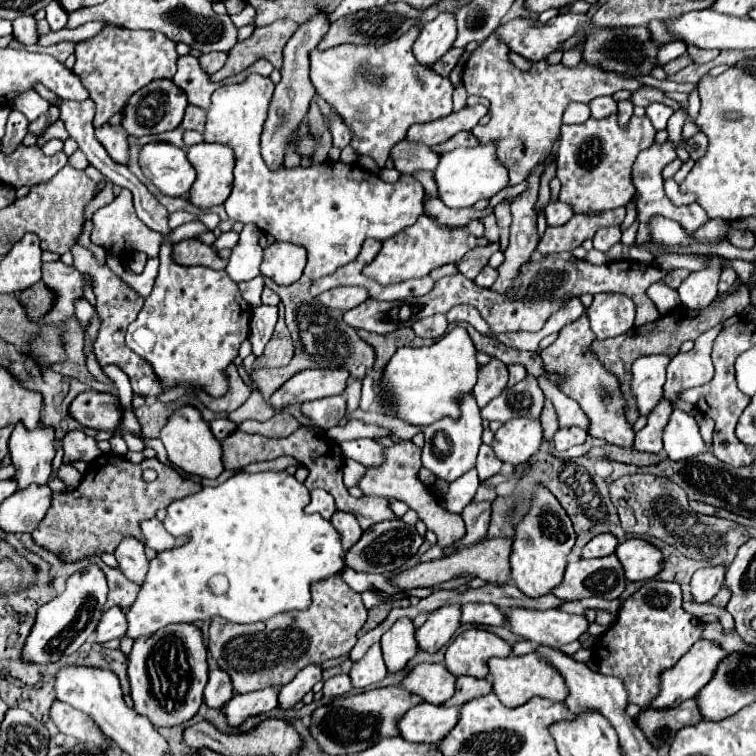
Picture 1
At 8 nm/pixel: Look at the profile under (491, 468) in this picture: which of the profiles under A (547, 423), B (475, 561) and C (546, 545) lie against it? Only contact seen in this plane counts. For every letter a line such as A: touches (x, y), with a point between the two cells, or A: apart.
A: apart
B: apart
C: apart

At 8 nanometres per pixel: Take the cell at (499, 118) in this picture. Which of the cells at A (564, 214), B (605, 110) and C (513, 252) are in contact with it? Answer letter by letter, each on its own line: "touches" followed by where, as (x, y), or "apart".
A: apart
B: touches (599, 97)
C: touches (534, 168)

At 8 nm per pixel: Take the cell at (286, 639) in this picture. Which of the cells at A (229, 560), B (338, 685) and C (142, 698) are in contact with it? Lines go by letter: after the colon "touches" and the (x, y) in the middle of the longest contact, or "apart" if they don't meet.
A: touches (279, 613)
B: apart
C: touches (228, 675)

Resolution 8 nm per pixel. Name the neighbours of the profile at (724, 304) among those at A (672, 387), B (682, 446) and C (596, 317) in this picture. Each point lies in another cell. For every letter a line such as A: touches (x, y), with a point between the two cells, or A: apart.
A: touches (708, 329)
B: apart
C: touches (615, 335)

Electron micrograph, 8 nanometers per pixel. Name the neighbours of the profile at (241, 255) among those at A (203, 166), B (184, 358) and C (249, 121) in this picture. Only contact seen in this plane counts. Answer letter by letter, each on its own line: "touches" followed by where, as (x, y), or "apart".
A: apart
B: touches (230, 277)
C: touches (254, 225)

